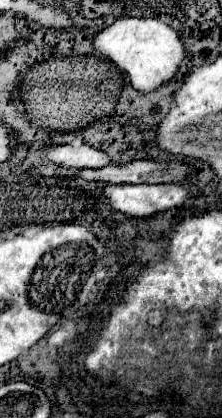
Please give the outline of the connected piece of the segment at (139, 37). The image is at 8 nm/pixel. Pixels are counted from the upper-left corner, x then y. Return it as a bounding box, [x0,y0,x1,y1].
[93,16,185,92]

